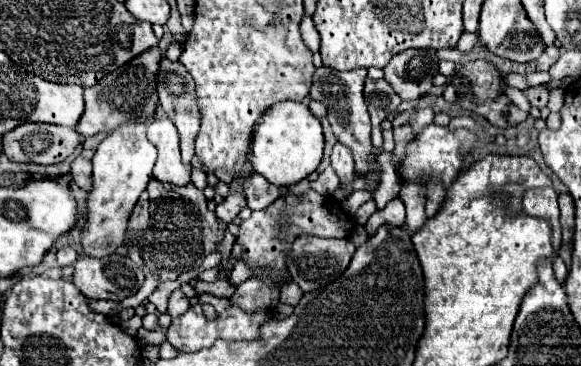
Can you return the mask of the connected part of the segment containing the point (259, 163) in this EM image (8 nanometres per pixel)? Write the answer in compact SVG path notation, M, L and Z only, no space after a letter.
M278 101L276 105L270 105L270 109L266 109L266 113L262 113L262 117L258 119L248 157L256 173L266 177L268 181L274 181L274 185L290 187L318 169L322 153L324 135L320 119L316 119L304 103Z

